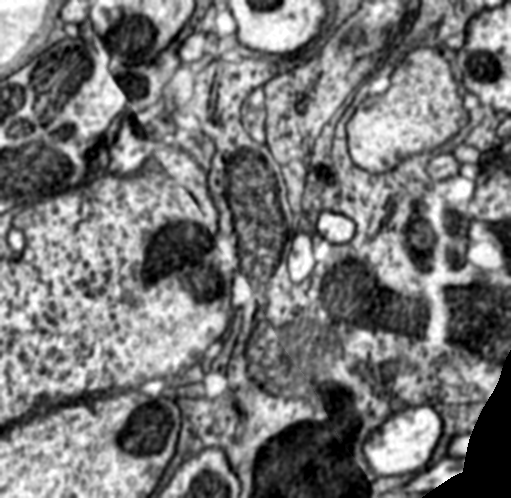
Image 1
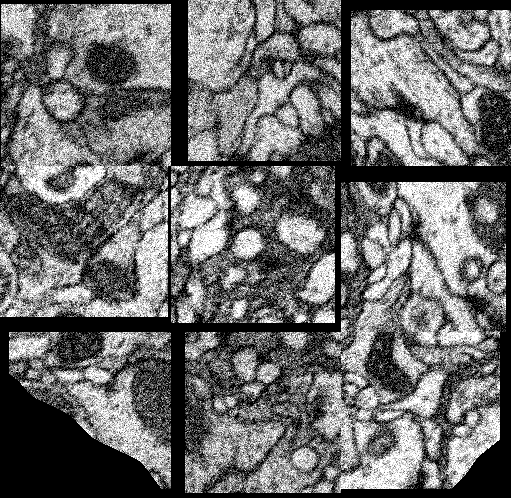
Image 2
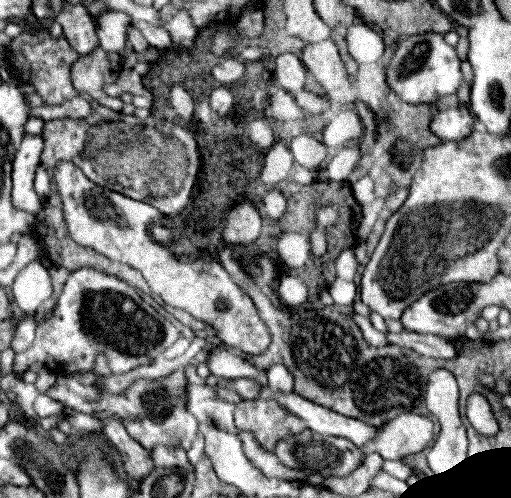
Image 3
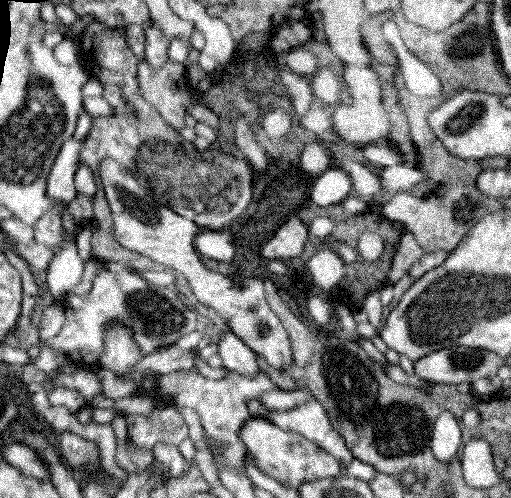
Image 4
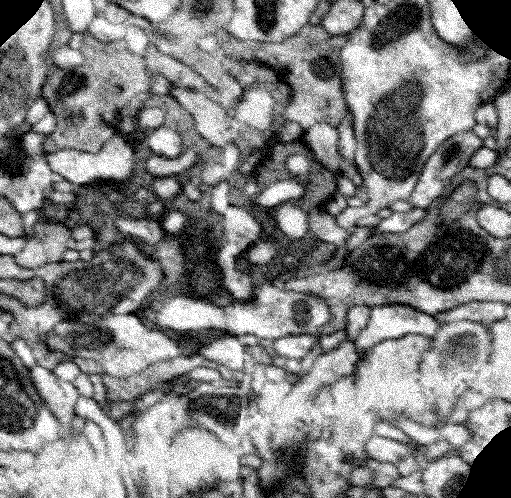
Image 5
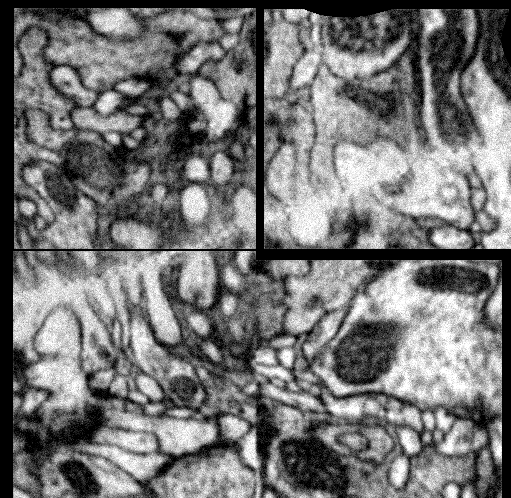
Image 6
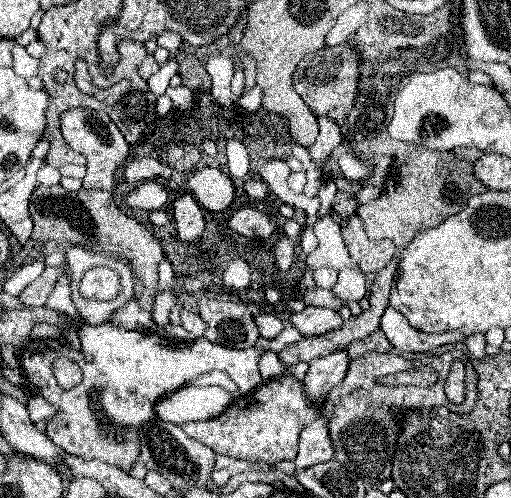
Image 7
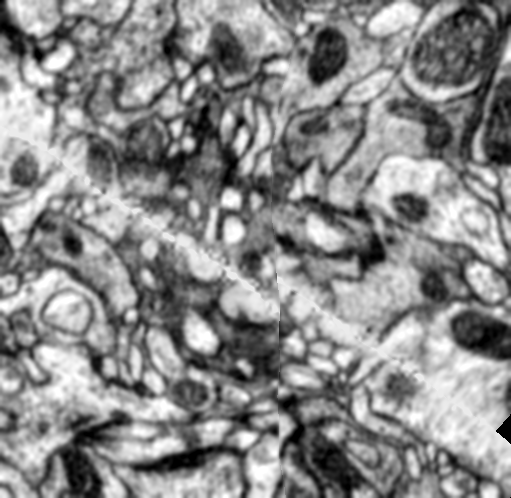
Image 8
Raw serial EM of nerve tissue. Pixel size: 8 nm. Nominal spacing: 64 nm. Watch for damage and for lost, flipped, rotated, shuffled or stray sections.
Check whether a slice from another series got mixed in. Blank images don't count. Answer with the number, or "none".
1

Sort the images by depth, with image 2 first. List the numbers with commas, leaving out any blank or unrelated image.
2, 7, 8, 6, 5, 4, 3

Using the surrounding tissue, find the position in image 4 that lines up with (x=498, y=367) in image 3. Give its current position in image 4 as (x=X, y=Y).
(x=503, y=424)

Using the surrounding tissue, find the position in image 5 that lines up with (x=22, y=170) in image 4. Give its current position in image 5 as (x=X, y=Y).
(x=24, y=410)

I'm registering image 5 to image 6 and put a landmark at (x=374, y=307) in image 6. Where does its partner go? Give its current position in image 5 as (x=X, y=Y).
(x=364, y=104)

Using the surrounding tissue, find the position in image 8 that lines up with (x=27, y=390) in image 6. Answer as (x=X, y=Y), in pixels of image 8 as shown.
(x=33, y=369)

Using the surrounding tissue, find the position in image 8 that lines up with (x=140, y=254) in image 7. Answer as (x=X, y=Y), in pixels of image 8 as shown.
(x=114, y=296)

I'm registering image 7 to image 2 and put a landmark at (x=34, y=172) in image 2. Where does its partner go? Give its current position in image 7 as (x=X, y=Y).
(x=446, y=88)

